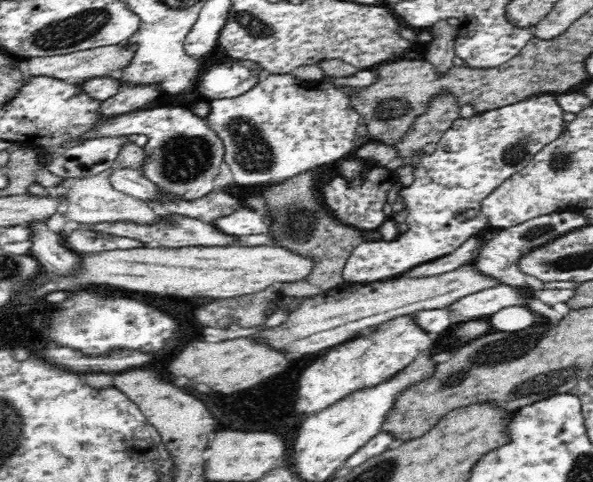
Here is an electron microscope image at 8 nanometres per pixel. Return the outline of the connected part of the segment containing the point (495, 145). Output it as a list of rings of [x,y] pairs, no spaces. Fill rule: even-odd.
[[[539,93],[519,103],[455,119],[434,153],[413,154],[414,182],[401,188],[399,194],[399,206],[408,210],[408,230],[391,241],[361,242],[343,268],[344,281],[373,283],[395,279],[412,267],[453,253],[465,240],[488,229],[481,202],[562,134],[566,125],[563,113],[555,94]]]

